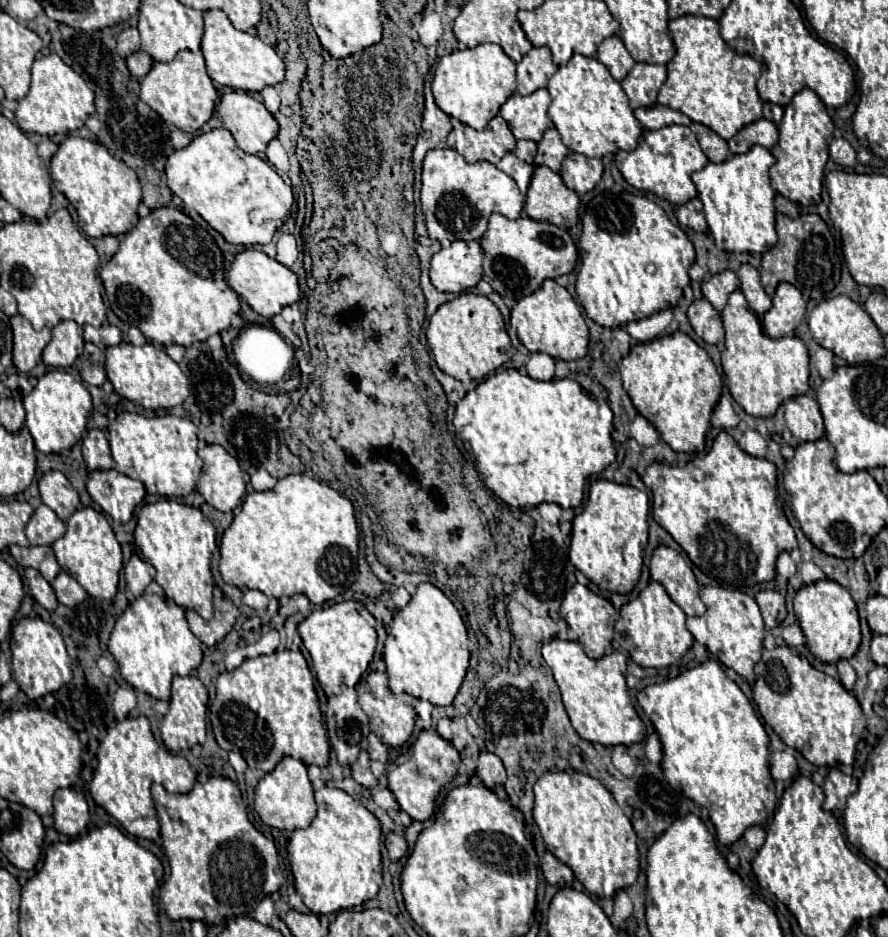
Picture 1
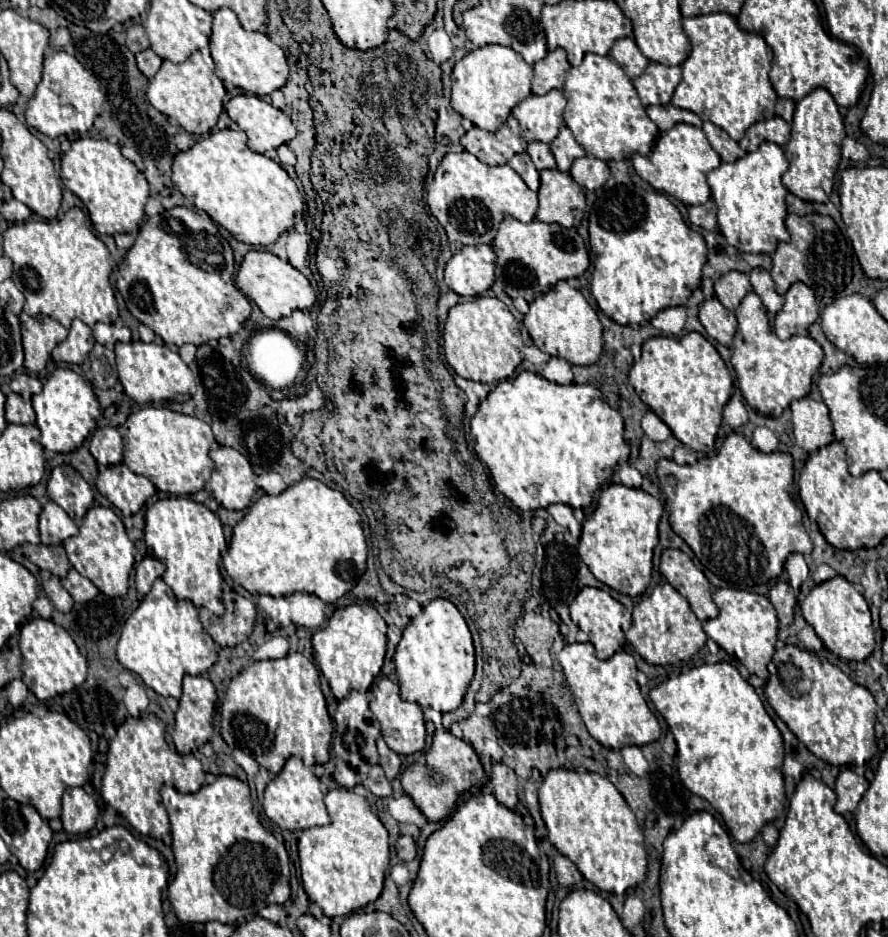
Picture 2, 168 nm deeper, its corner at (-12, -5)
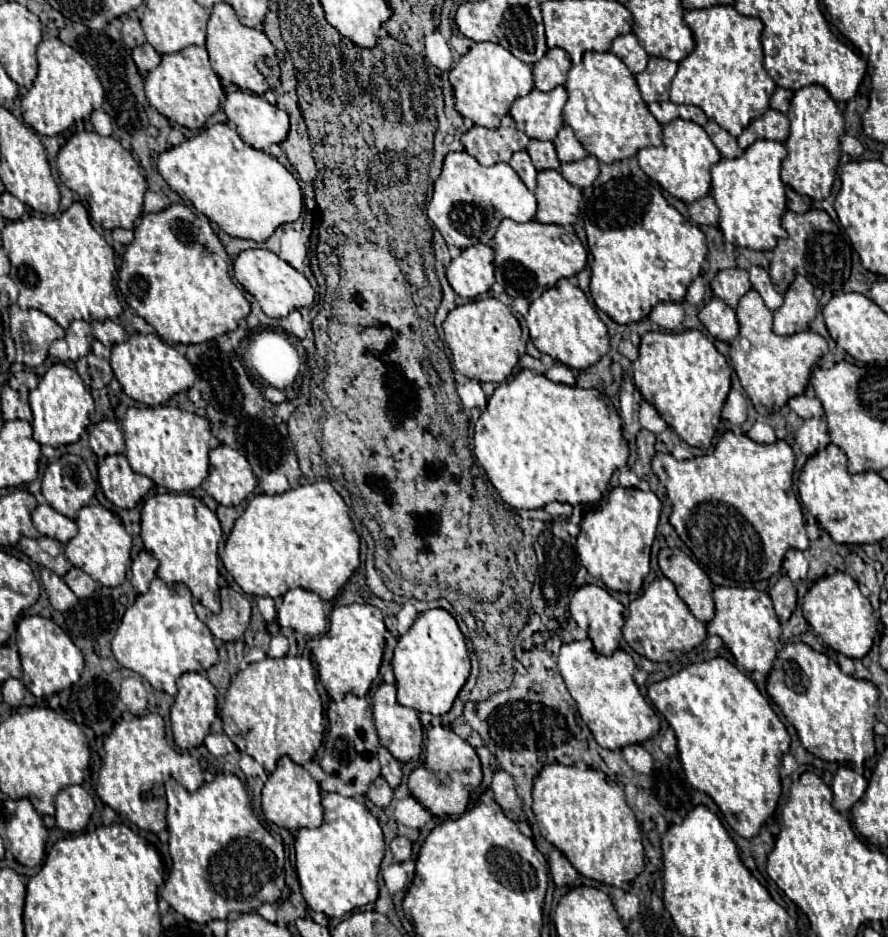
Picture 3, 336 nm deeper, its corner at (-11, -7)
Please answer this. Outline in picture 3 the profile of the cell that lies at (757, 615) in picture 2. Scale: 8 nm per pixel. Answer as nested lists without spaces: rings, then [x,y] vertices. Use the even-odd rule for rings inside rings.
[[[716,587],[714,603],[716,603],[716,615],[706,625],[708,633],[722,637],[726,647],[732,651],[736,663],[740,667],[744,667],[746,671],[758,671],[764,675],[770,673],[772,663],[776,659],[774,641],[780,639],[780,635],[782,635],[770,595],[764,591],[758,591],[758,589]]]

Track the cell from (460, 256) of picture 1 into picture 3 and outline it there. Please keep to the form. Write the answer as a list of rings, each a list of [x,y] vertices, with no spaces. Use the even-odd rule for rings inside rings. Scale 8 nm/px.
[[[472,245],[468,249],[462,249],[460,257],[452,259],[452,263],[446,267],[446,277],[452,289],[466,299],[474,299],[478,295],[484,295],[494,285],[494,251],[488,245]]]

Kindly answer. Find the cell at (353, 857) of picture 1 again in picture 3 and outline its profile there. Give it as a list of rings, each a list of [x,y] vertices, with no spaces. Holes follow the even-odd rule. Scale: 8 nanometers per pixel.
[[[328,793],[322,799],[324,823],[318,829],[300,829],[296,837],[296,875],[312,911],[344,917],[352,909],[378,899],[378,869],[384,859],[384,837],[376,817],[364,803]]]

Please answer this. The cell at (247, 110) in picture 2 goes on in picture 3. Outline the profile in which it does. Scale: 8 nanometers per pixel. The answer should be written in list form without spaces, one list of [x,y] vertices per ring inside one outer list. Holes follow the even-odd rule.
[[[248,91],[228,93],[222,109],[228,121],[236,123],[242,141],[254,149],[266,151],[270,145],[282,143],[288,135],[286,111],[270,105],[260,95]]]

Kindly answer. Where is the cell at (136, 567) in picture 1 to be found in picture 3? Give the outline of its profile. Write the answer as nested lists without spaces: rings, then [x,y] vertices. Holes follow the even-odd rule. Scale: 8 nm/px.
[[[140,551],[140,555],[132,563],[132,585],[138,589],[138,593],[148,591],[150,581],[156,577],[156,569],[158,569],[158,559],[148,551]]]

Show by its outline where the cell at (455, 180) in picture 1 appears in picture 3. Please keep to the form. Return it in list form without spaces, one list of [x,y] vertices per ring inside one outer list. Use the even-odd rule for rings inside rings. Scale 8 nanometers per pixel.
[[[466,151],[448,153],[440,177],[434,183],[434,195],[428,203],[428,217],[442,233],[448,245],[466,249],[476,243],[492,245],[496,227],[504,217],[518,223],[532,221],[536,213],[536,197],[522,183],[518,173],[508,163],[494,163],[490,167],[480,165]]]

